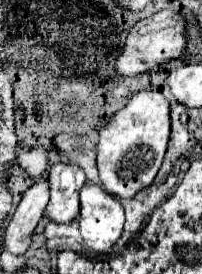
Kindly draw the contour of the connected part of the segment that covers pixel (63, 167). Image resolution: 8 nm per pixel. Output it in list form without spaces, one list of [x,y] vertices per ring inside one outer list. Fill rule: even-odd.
[[[66,162],[54,164],[48,174],[50,202],[46,214],[54,222],[72,222],[80,214],[80,190],[86,184],[84,170]]]

